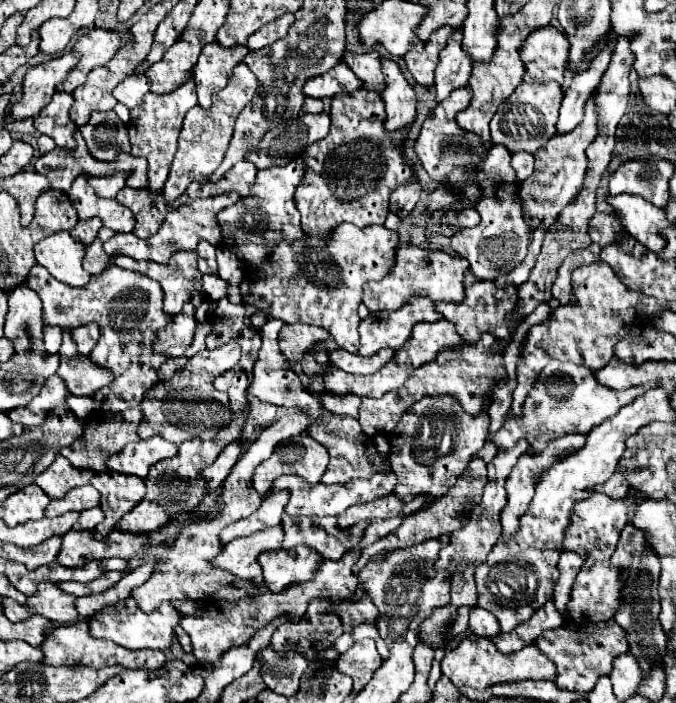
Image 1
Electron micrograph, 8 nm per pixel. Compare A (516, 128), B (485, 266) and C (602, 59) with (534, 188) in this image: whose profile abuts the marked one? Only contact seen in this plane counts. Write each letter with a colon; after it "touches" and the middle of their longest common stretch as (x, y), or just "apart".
A: touches (543, 142)
B: touches (522, 213)
C: touches (580, 121)

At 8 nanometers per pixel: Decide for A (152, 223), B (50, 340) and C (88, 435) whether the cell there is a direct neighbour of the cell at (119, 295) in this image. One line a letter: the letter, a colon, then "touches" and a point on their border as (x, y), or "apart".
A: apart
B: touches (53, 326)
C: touches (118, 413)

